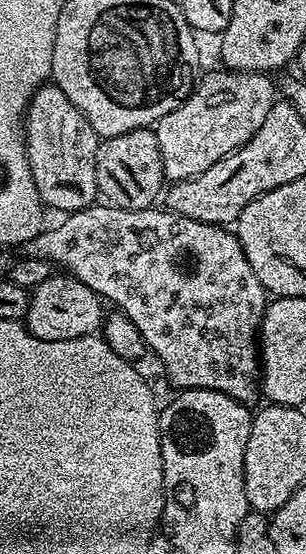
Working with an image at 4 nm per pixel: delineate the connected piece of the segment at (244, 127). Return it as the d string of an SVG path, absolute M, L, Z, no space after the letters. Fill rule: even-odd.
M210 72L206 77L199 79L191 88L189 96L184 103L176 106L164 118L160 118L154 133L160 142L160 158L164 166L166 180L177 182L187 180L196 174L204 174L208 166L216 166L220 158L232 154L240 146L244 146L264 126L264 118L268 118L268 110L276 103L276 84L273 84L271 77L264 72Z

